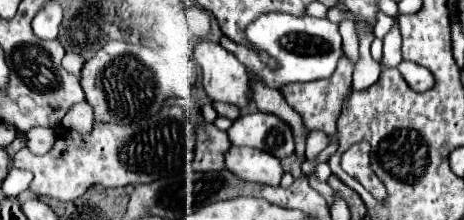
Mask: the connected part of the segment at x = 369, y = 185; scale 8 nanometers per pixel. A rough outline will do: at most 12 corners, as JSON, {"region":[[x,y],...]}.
{"region":[[360,141],[342,155],[342,169],[374,195],[388,193],[372,170],[370,143]]}

